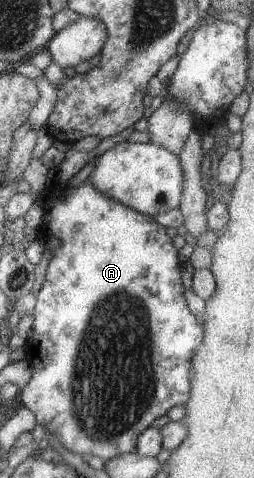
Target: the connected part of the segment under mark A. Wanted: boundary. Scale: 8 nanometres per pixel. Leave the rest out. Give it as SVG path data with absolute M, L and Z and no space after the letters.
M88 180L78 186L66 181L65 183L52 182L44 187L48 200L42 200L44 206L41 207L42 216L38 225L38 239L52 236L59 240L60 244L50 250L50 259L45 269L43 283L36 293L32 315L34 318L32 334L23 344L25 358L32 368L32 376L19 389L20 402L26 410L34 414L37 424L45 426L52 432L52 436L62 444L64 450L80 454L84 458L98 456L100 460L106 461L124 452L134 451L136 438L142 430L153 424L156 418L160 418L172 406L186 404L189 397L190 378L192 378L190 362L192 362L196 348L203 340L203 330L198 318L186 307L184 296L182 296L184 287L180 281L178 254L172 245L171 238L166 234L166 227L157 224L151 217L120 204L117 200L106 198Z

